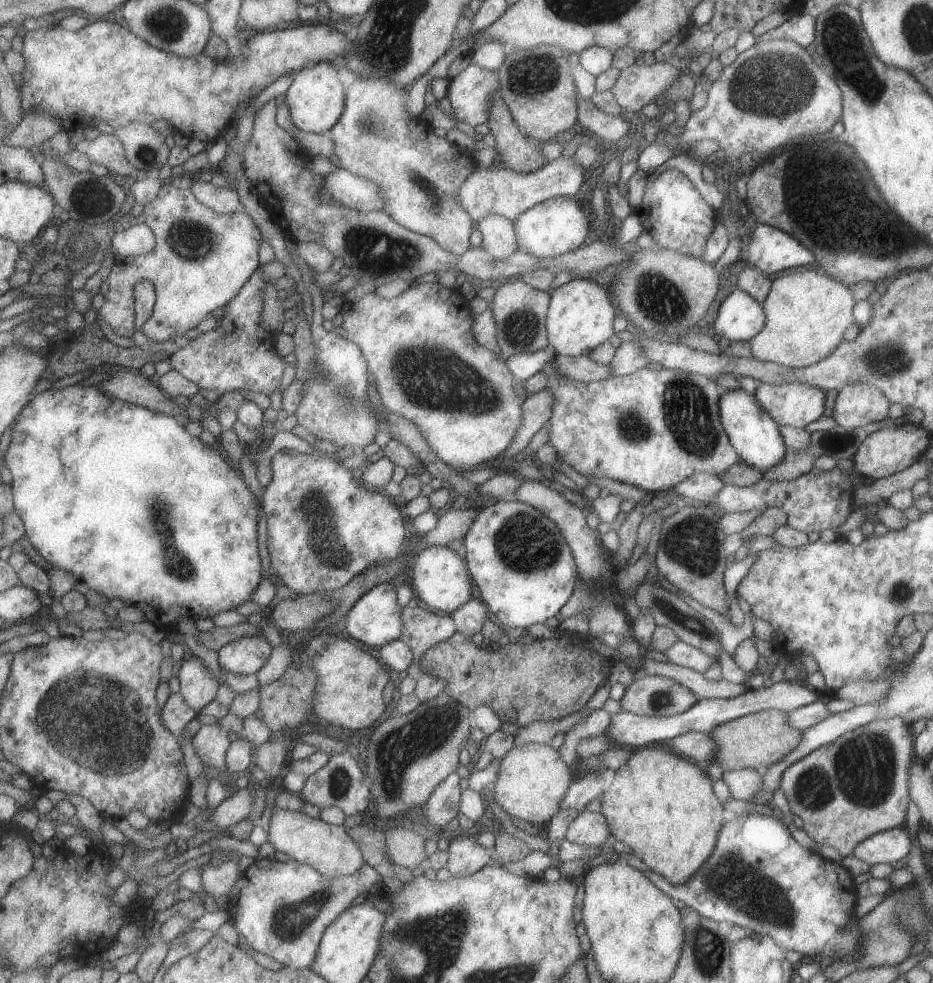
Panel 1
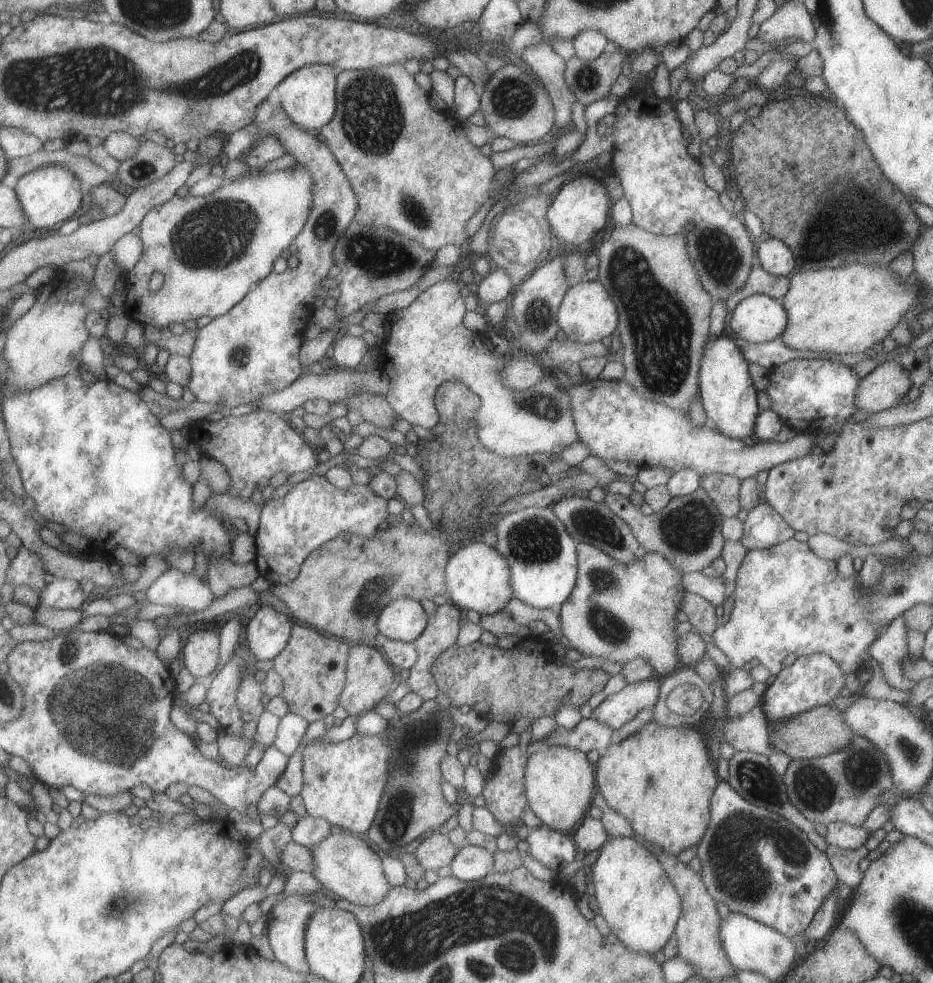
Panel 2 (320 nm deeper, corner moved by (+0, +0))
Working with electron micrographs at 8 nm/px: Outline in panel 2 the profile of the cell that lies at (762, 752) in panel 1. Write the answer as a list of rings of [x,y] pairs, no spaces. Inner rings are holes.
[[[817,706],[805,712],[795,714],[793,718],[787,718],[786,722],[776,723],[775,726],[766,724],[769,746],[771,749],[783,752],[789,759],[809,759],[832,754],[837,750],[843,750],[851,744],[853,732],[843,724],[843,716],[833,706]]]

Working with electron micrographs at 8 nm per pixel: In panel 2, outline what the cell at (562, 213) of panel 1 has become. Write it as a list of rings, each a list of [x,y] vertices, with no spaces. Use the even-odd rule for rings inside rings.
[[[577,174],[576,178],[572,178],[567,184],[562,184],[558,191],[545,212],[548,230],[551,230],[551,235],[560,242],[565,242],[565,246],[569,248],[588,242],[608,222],[609,206],[614,200],[607,194],[601,180],[587,174]]]

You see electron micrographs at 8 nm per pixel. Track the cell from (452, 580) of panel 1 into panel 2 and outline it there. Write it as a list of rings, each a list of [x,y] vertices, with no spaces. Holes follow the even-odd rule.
[[[482,541],[472,542],[451,554],[446,569],[447,588],[451,603],[464,610],[473,610],[479,615],[493,615],[503,611],[503,606],[514,597],[510,586],[510,567],[503,554]]]

